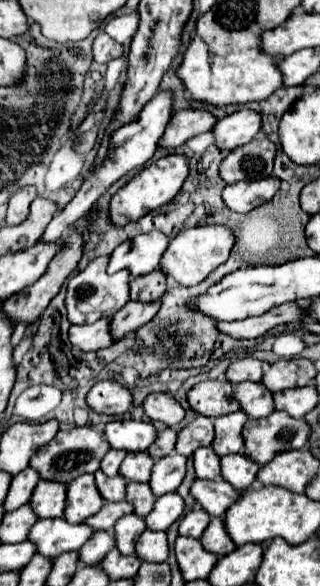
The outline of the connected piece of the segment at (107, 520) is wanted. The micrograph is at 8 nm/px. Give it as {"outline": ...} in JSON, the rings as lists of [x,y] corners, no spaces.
{"outline":[[[124,500],[124,502],[106,502],[100,512],[96,512],[94,516],[88,516],[84,520],[84,524],[88,524],[92,530],[112,530],[116,520],[126,516],[126,514],[132,514],[132,506]]]}

